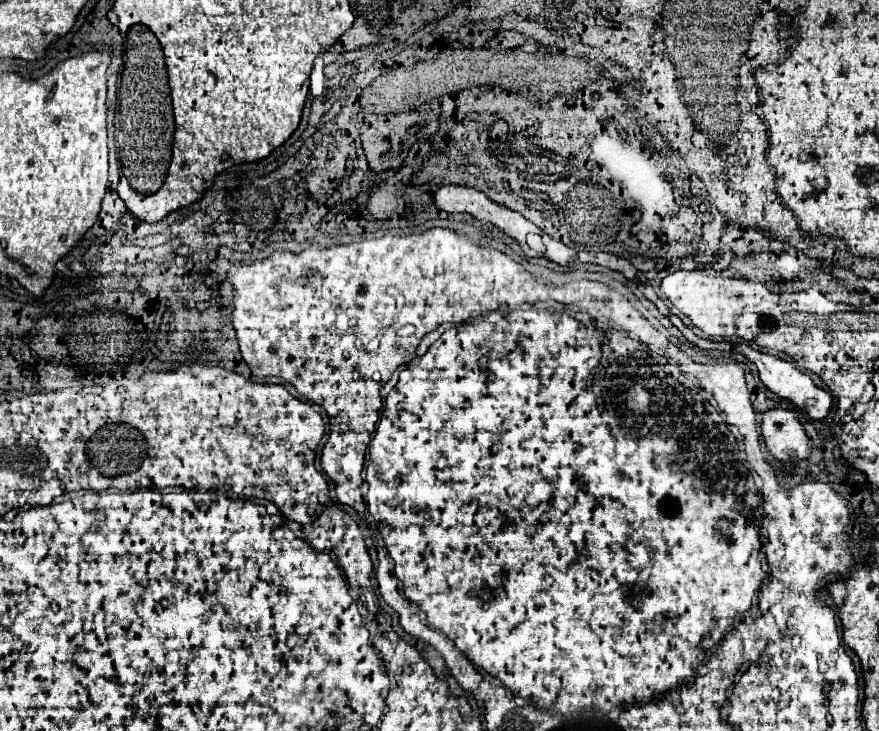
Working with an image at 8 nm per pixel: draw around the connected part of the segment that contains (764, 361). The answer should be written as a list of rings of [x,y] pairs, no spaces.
[[[751,348],[751,362],[759,370],[761,382],[777,396],[791,400],[811,418],[823,420],[831,410],[831,394],[817,388],[813,380],[799,372],[789,360],[781,360]]]

